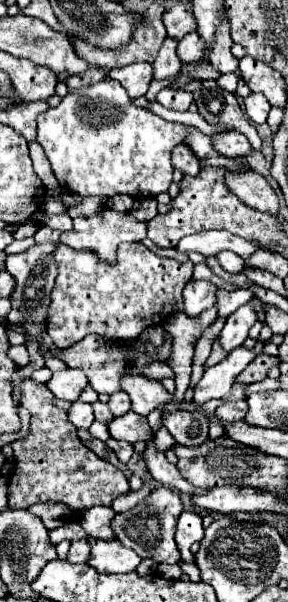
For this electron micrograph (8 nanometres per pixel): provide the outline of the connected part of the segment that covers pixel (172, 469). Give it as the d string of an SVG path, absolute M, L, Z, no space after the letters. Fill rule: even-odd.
M152 439L146 441L146 451L144 451L142 455L144 455L144 459L146 459L146 467L148 467L150 475L152 475L158 483L162 483L162 485L166 485L166 487L170 487L172 491L178 491L178 493L188 493L188 495L202 493L202 489L196 489L196 487L190 485L186 479L182 479L182 475L178 473L176 465L168 463L166 457L164 457L164 453L154 451Z

